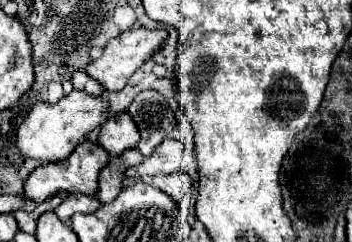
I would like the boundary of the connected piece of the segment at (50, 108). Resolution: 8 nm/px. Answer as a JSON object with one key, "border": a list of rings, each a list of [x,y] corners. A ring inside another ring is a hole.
{"border":[[[72,90],[68,96],[64,96],[56,104],[44,104],[38,102],[26,120],[20,124],[16,134],[16,144],[20,152],[28,158],[40,158],[44,162],[56,162],[68,158],[74,148],[86,138],[86,134],[94,128],[98,128],[108,116],[108,102],[102,98],[94,98],[84,92]]]}

